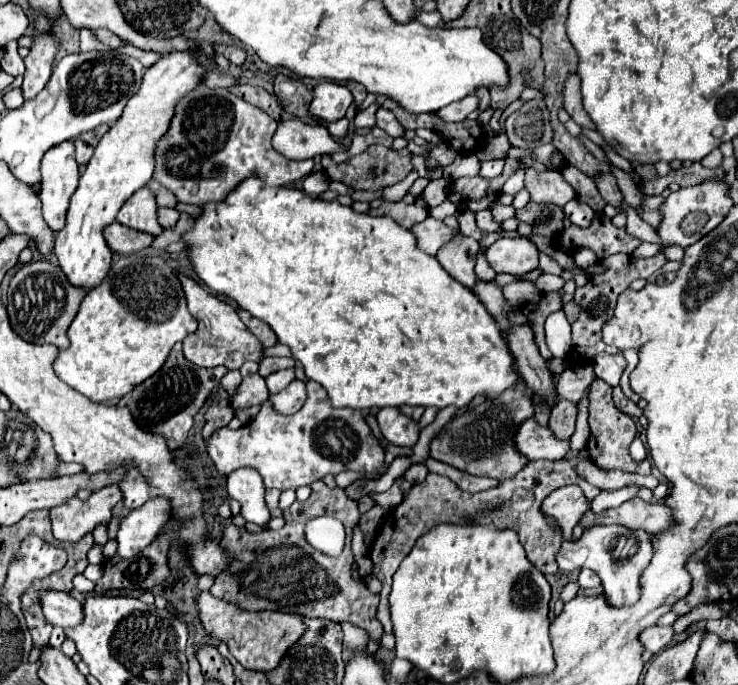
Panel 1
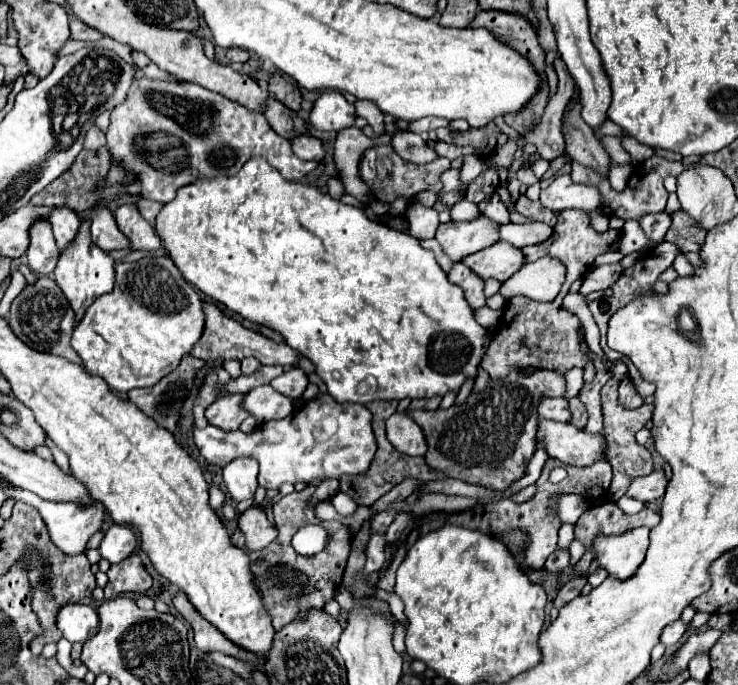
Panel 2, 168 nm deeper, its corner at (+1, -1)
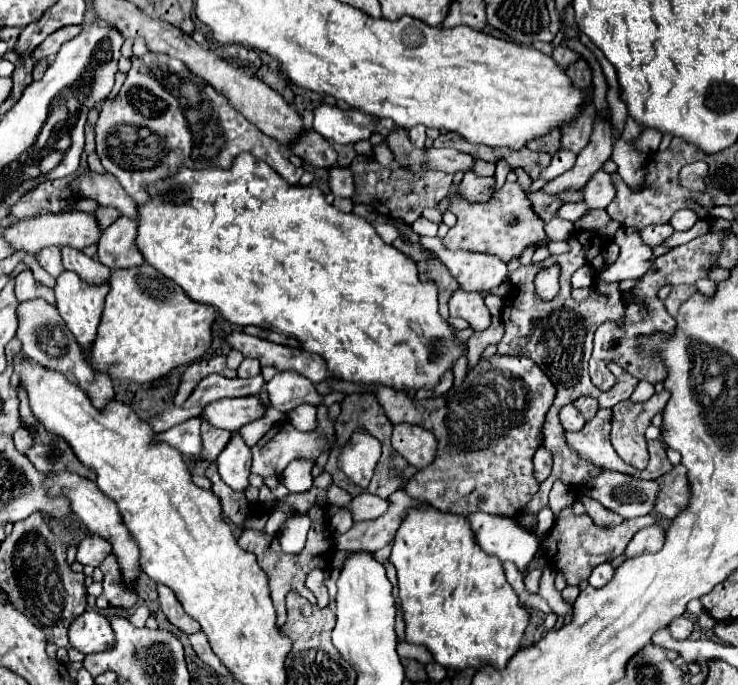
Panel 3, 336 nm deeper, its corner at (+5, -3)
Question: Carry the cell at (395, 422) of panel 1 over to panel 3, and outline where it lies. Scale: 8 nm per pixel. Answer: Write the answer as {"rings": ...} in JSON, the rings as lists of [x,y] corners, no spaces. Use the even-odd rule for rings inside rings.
{"rings":[[[394,424],[392,446],[416,468],[426,468],[426,464],[434,460],[436,452],[436,440],[432,432],[414,424]]]}

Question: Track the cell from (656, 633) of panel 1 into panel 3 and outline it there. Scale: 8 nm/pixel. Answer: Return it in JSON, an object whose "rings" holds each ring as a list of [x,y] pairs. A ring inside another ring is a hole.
{"rings":[[[680,616],[680,618],[676,618],[676,620],[672,620],[668,624],[668,630],[670,630],[670,634],[672,634],[674,640],[686,640],[688,634],[692,632],[692,628],[694,628],[694,624],[686,616]]]}

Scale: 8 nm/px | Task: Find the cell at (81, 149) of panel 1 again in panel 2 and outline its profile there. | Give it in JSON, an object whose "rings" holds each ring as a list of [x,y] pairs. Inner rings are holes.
{"rings":[[[96,124],[90,126],[90,130],[86,132],[84,148],[86,148],[86,150],[96,150],[96,148],[100,148],[100,146],[104,146],[104,144],[106,144],[106,136],[104,136],[104,132],[98,130]]]}

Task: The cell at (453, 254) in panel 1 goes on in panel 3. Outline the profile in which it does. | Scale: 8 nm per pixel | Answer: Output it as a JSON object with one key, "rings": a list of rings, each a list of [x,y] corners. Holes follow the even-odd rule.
{"rings":[[[458,288],[448,300],[448,308],[450,316],[468,320],[474,330],[484,330],[490,326],[490,312],[480,292],[464,292],[462,288]]]}

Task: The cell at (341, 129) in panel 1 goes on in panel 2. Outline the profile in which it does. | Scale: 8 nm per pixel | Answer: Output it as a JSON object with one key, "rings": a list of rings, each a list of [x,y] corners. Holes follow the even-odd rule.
{"rings":[[[352,126],[342,132],[338,132],[336,146],[334,146],[334,162],[338,170],[338,178],[342,180],[346,192],[358,200],[370,194],[370,188],[358,178],[358,162],[366,148],[370,148],[374,142],[362,134],[360,128]]]}

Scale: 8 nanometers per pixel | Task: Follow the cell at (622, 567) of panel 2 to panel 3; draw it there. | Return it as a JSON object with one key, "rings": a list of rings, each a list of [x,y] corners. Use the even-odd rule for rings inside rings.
{"rings":[[[650,526],[646,530],[640,530],[634,534],[634,538],[630,540],[630,544],[624,550],[624,558],[636,558],[640,554],[648,554],[648,552],[658,552],[662,548],[662,540],[664,540],[664,528],[662,526]]]}

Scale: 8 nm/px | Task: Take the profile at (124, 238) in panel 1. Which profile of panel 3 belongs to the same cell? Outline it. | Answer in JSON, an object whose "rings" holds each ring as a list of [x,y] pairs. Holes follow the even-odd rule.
{"rings":[[[70,210],[70,212],[58,212],[58,214],[44,212],[44,214],[30,216],[30,218],[14,220],[8,228],[2,228],[2,236],[10,244],[10,248],[14,248],[16,252],[36,254],[44,246],[72,246],[76,250],[84,250],[86,246],[100,242],[102,230],[94,214]]]}

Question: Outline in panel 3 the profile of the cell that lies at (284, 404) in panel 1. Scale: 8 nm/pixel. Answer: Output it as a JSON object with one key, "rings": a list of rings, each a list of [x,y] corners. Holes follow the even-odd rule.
{"rings":[[[242,396],[208,404],[202,412],[202,418],[206,418],[216,428],[238,432],[244,424],[262,418],[266,410],[268,408],[262,404],[260,396]]]}

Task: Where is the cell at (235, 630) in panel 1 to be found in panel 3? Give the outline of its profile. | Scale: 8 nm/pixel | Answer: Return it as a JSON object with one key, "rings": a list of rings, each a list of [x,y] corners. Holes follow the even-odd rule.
{"rings":[[[158,586],[158,600],[160,600],[160,606],[164,610],[164,614],[168,616],[168,620],[178,626],[180,630],[184,630],[186,634],[194,634],[194,632],[200,632],[200,626],[190,618],[186,616],[182,604],[176,600],[174,592],[166,586]]]}

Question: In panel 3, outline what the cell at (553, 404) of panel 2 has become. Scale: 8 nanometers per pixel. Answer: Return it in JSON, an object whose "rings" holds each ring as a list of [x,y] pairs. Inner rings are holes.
{"rings":[[[572,404],[562,406],[560,412],[558,412],[558,418],[560,418],[560,424],[564,426],[564,430],[570,430],[570,432],[576,432],[584,426],[584,420],[582,420],[580,412]]]}

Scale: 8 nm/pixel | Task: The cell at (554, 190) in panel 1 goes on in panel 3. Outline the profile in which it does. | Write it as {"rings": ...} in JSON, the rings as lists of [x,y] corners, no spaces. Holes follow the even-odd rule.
{"rings":[[[598,170],[584,186],[584,202],[588,208],[606,208],[614,198],[614,186],[610,174]]]}

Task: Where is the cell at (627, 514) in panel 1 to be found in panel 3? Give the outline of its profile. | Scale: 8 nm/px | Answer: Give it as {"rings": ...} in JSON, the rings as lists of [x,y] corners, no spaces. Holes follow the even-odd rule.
{"rings":[[[566,508],[564,512],[560,512],[546,544],[548,544],[548,554],[546,554],[546,560],[548,560],[548,566],[554,568],[554,570],[564,570],[566,572],[566,582],[570,586],[578,586],[582,580],[588,580],[590,572],[602,564],[602,562],[608,562],[612,558],[618,558],[624,550],[626,550],[626,544],[632,540],[632,536],[642,530],[642,528],[648,528],[648,526],[654,526],[656,524],[656,518],[646,514],[642,518],[632,518],[632,520],[624,520],[622,524],[618,526],[610,526],[610,528],[604,528],[604,526],[598,526],[592,522],[592,518],[588,514],[582,514],[582,516],[574,516],[570,508]]]}

